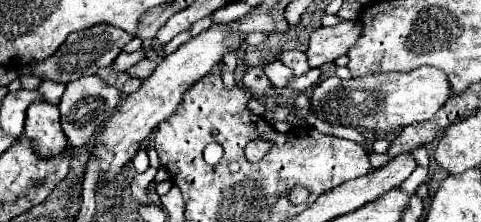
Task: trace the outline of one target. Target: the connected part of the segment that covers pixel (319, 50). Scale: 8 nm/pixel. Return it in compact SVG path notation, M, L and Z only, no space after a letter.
M343 21L335 27L319 27L309 41L309 67L321 67L323 63L335 61L339 55L349 51L349 47L357 41L359 35L359 21Z

